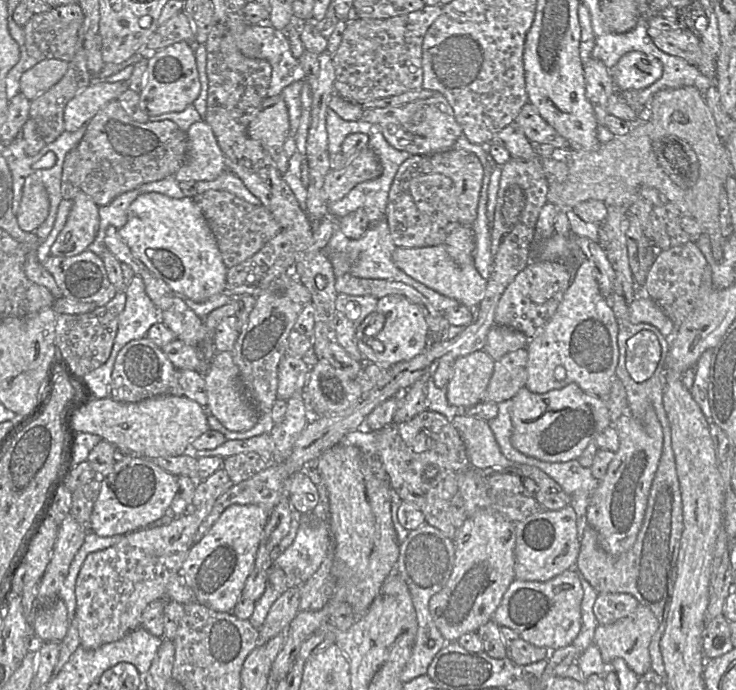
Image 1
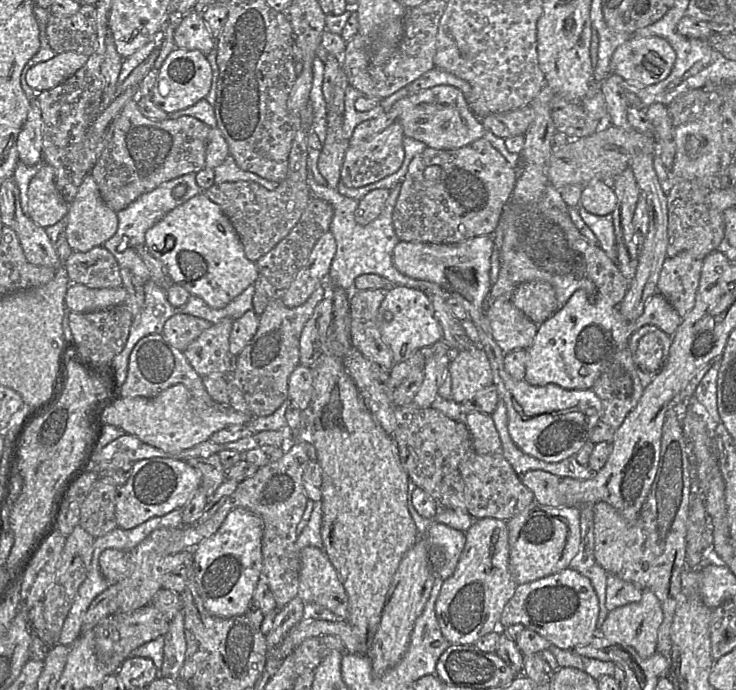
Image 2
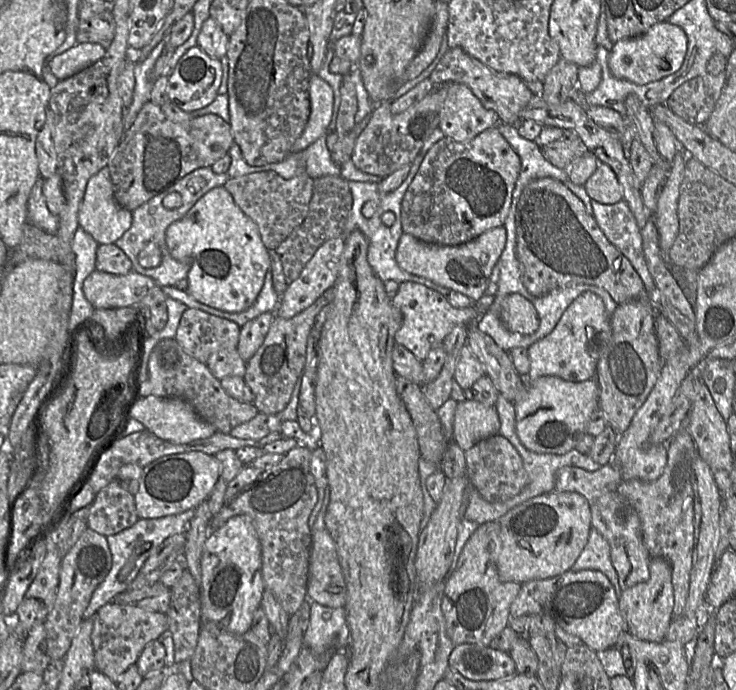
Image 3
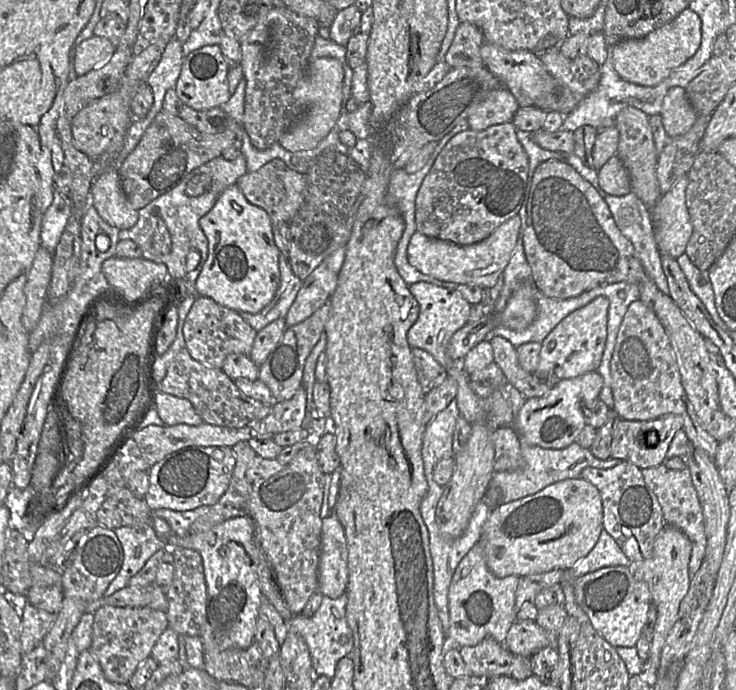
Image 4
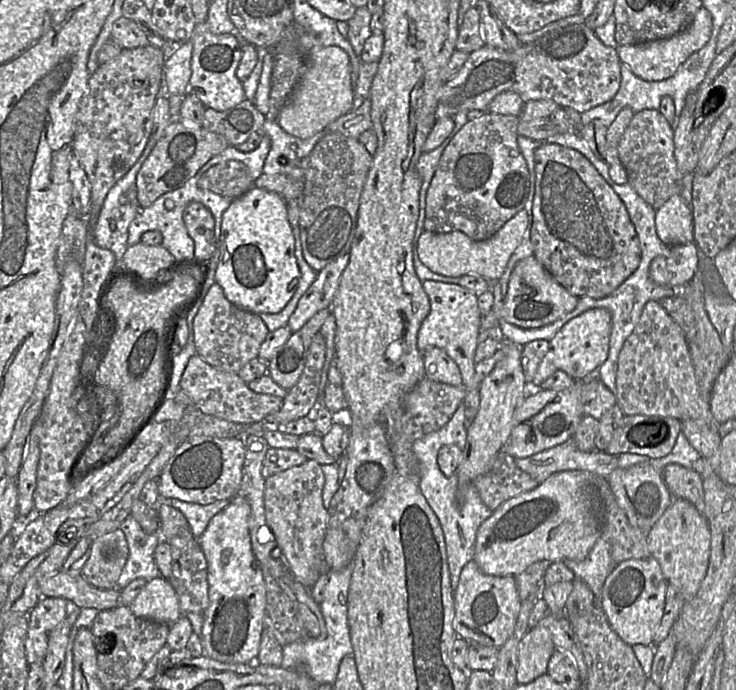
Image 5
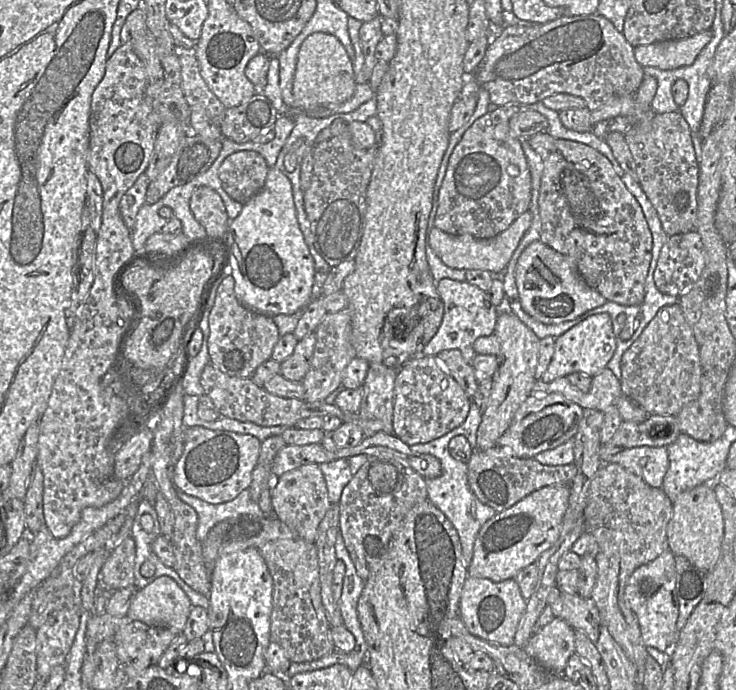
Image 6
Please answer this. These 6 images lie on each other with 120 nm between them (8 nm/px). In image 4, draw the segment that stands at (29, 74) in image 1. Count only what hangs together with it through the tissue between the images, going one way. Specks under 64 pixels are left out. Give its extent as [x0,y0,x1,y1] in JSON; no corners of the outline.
[71,36,116,76]

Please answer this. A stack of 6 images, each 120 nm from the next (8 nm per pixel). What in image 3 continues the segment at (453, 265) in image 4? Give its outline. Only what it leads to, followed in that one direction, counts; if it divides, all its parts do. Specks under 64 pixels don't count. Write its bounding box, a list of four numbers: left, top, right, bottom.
[395,225,507,304]

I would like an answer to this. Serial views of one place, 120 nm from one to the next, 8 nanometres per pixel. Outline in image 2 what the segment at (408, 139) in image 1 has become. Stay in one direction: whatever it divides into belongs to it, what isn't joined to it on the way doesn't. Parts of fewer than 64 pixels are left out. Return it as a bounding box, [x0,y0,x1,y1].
[388,85,487,150]

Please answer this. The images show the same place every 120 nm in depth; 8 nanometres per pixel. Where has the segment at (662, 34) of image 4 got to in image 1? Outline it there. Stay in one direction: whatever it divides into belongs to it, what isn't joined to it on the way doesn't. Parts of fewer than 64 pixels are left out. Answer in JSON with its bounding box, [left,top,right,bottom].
[611,51,663,91]

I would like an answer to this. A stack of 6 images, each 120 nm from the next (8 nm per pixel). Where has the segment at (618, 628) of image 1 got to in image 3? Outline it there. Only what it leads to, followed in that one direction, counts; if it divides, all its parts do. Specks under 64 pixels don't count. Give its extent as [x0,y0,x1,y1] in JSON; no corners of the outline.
[619,557,674,643]

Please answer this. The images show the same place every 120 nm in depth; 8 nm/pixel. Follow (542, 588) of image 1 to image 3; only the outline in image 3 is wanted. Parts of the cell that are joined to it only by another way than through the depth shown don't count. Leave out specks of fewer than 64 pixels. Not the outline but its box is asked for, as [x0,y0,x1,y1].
[510,570,627,651]

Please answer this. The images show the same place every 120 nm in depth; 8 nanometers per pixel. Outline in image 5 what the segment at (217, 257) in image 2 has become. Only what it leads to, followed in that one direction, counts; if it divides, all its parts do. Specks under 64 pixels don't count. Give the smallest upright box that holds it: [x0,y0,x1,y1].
[215,186,301,314]

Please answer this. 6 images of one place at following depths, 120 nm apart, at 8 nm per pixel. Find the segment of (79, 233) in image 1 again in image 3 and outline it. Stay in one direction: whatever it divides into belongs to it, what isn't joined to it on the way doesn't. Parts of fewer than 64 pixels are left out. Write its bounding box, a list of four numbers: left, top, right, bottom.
[78,166,132,244]

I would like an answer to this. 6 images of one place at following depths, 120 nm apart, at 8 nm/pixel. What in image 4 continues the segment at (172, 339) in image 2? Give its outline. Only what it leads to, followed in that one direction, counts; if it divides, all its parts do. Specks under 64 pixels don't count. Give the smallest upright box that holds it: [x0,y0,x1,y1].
[183,296,257,369]

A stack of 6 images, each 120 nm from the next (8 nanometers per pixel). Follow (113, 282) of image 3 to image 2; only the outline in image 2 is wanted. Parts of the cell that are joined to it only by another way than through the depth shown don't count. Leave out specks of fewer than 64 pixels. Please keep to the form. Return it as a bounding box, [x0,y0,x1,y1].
[65,284,126,313]

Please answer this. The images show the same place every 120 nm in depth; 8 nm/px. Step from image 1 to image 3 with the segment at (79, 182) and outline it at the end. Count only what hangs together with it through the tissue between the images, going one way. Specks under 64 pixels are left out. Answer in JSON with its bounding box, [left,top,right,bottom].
[107,101,233,212]

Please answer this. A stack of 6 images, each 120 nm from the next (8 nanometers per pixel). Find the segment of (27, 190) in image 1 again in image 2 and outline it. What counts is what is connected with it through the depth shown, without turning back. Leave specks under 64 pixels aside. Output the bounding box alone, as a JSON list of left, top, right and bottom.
[28,164,69,228]

